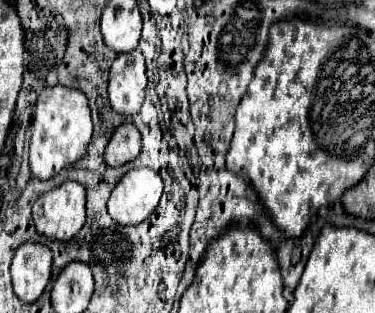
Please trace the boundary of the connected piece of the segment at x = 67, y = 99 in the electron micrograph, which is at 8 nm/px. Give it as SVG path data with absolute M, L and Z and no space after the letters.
M62 84L48 86L38 96L34 116L32 116L32 136L30 136L30 168L32 174L40 180L52 178L58 170L78 162L90 144L92 138L92 118L88 98L82 90L68 88Z

